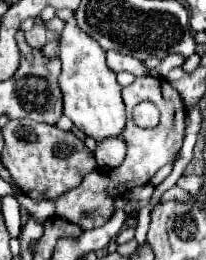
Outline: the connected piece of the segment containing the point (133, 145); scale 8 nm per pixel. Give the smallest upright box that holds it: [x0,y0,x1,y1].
[53,76,187,230]

